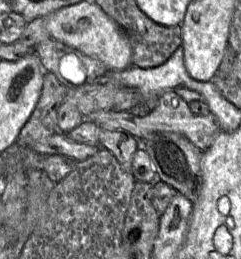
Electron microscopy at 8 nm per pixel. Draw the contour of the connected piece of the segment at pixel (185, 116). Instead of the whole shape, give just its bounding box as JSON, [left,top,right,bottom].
[84,90,222,151]

